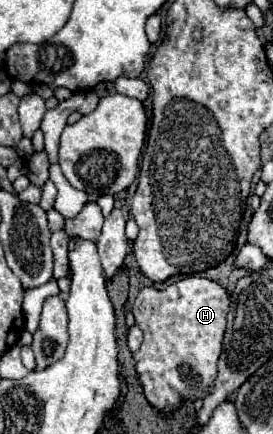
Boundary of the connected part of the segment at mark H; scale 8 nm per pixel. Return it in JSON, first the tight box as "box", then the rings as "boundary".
{"box":[132,276,228,416],"boundary":[[[200,276],[178,280],[166,290],[142,288],[138,292],[132,314],[144,332],[144,342],[134,354],[136,370],[144,386],[144,396],[164,416],[178,408],[182,400],[198,400],[212,390],[228,306],[228,292],[220,284]]]}

